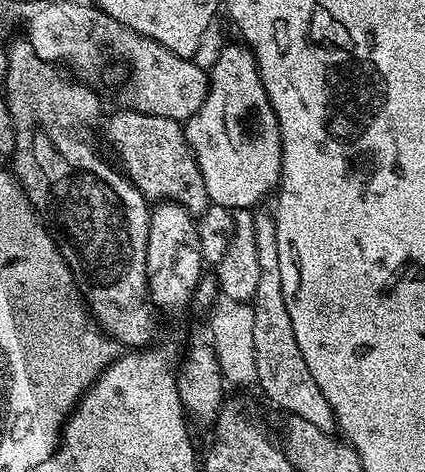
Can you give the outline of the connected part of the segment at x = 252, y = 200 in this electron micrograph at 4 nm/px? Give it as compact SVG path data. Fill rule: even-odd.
M246 44L227 45L219 53L219 65L227 69L219 77L219 117L215 113L200 111L192 115L183 125L183 137L191 153L197 159L201 179L205 179L205 191L210 204L220 205L232 211L251 209L263 195L278 186L281 175L280 156L283 152L279 120L267 98L261 83L255 55Z

